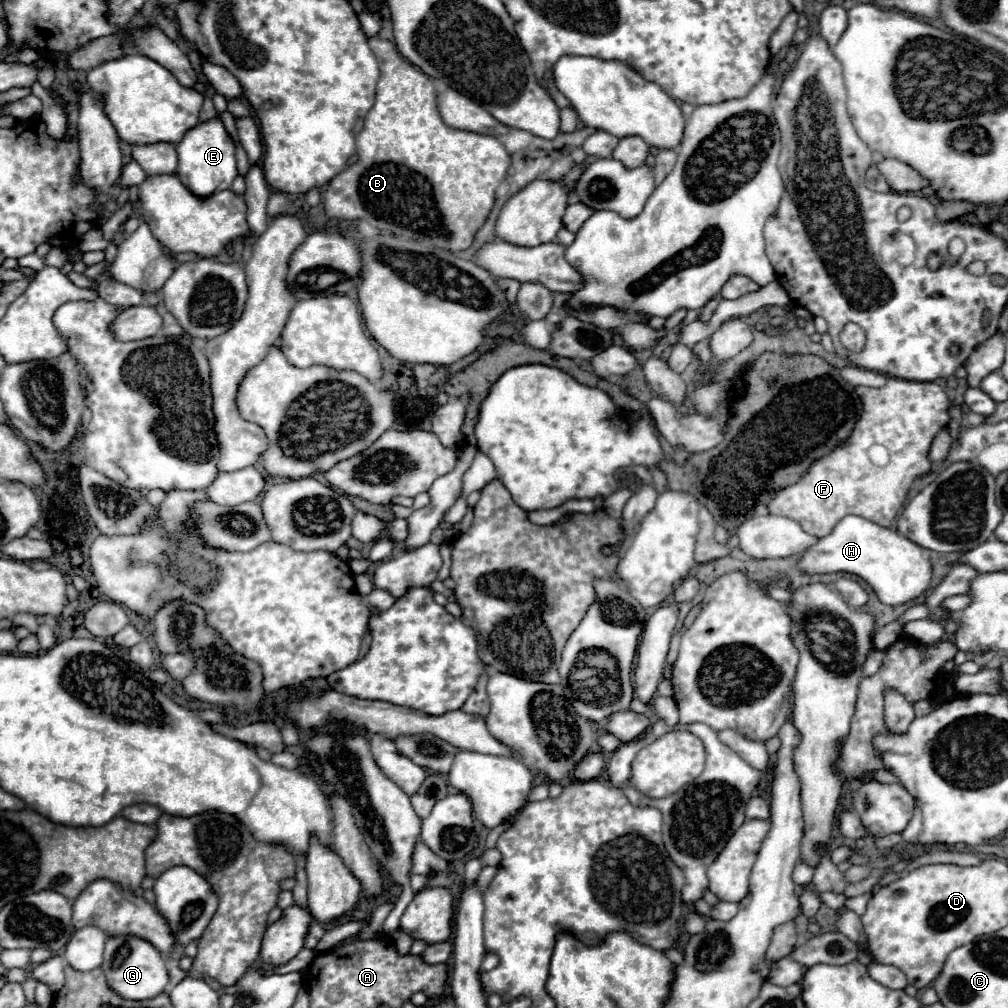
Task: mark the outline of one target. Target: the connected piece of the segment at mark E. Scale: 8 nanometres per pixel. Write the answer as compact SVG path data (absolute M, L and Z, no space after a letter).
M220 118L198 124L188 130L184 140L176 146L178 152L178 178L180 182L196 192L196 196L210 196L212 192L228 190L238 176L236 158L234 158L234 142L228 136Z

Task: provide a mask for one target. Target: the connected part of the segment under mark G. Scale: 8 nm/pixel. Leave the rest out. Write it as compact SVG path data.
M134 936L108 938L104 948L104 962L100 968L106 976L108 986L126 1000L148 1000L164 992L168 986L168 970L164 956L156 952L156 948L152 948L152 944L148 944L146 940Z

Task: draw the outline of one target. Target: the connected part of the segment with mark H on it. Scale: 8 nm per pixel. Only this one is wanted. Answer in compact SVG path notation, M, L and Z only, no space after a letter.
M846 516L824 538L820 538L800 560L800 570L808 574L850 572L864 578L876 592L882 604L900 606L922 596L932 582L932 562L928 552L896 530L878 526L862 516Z

